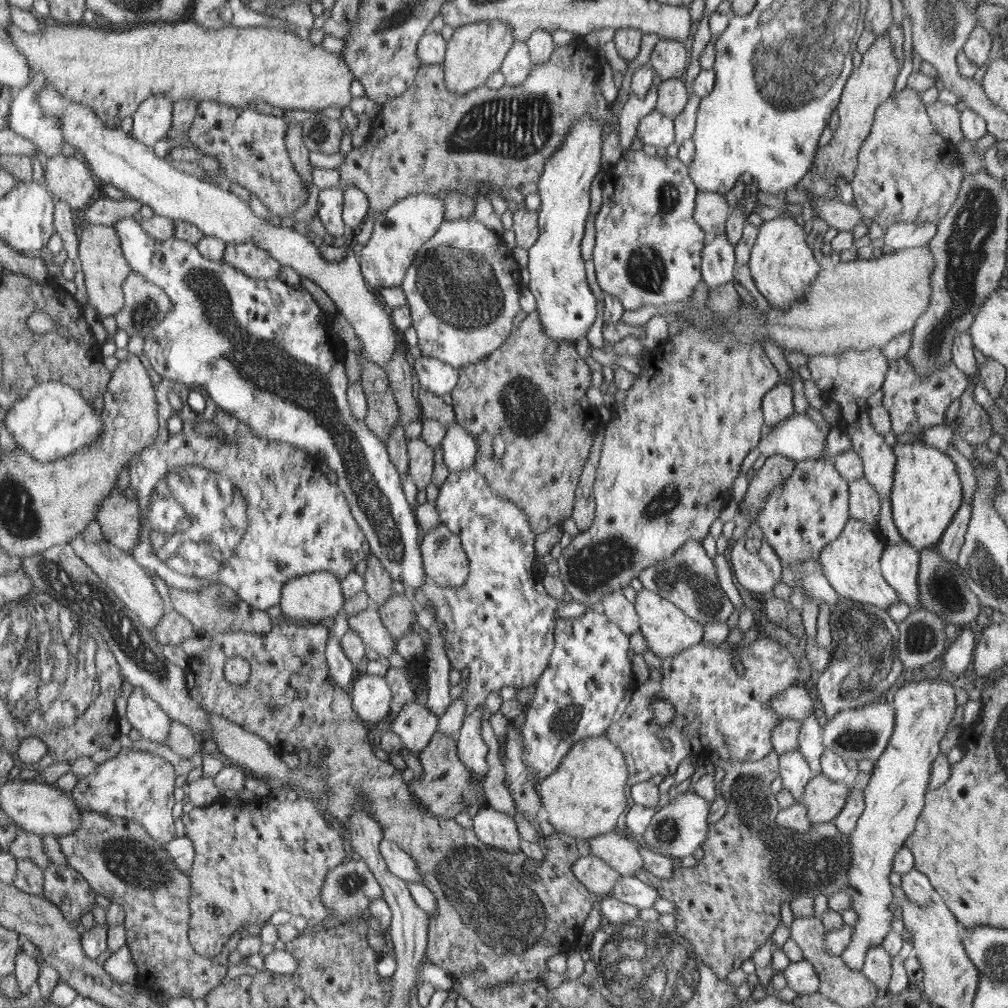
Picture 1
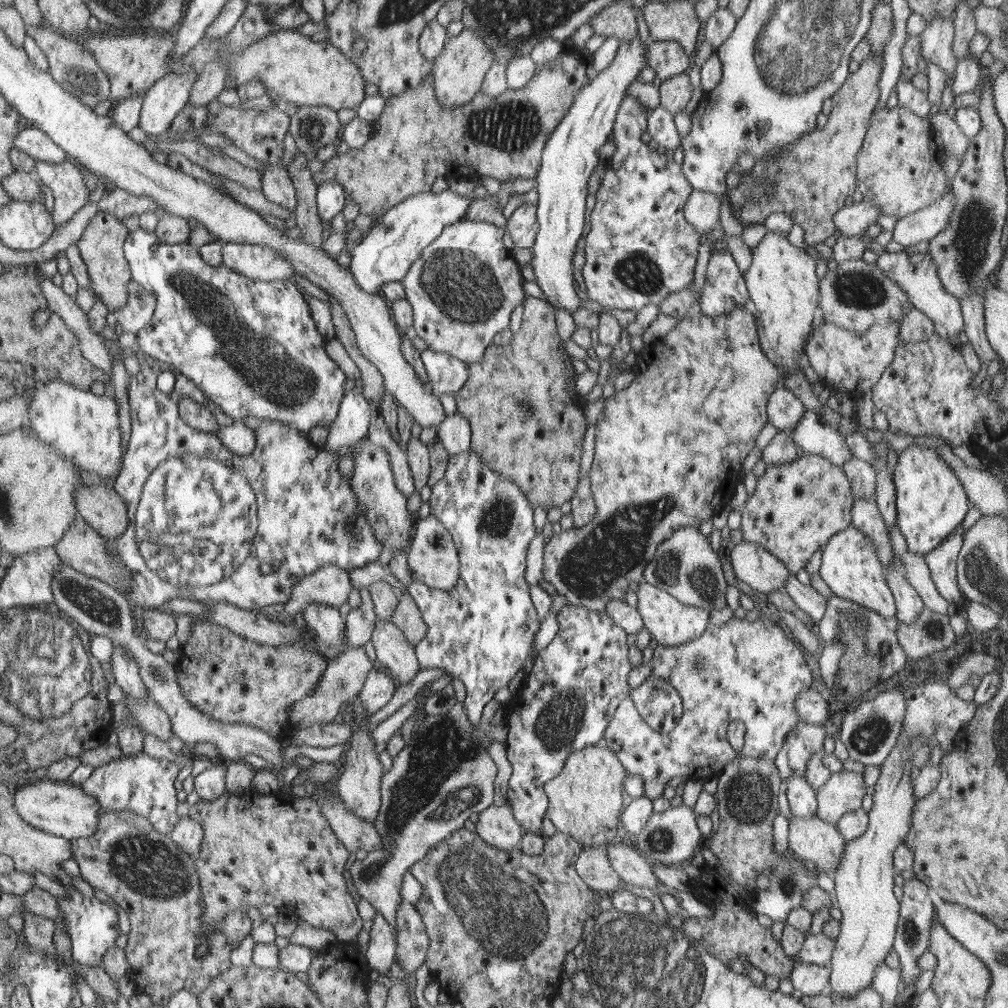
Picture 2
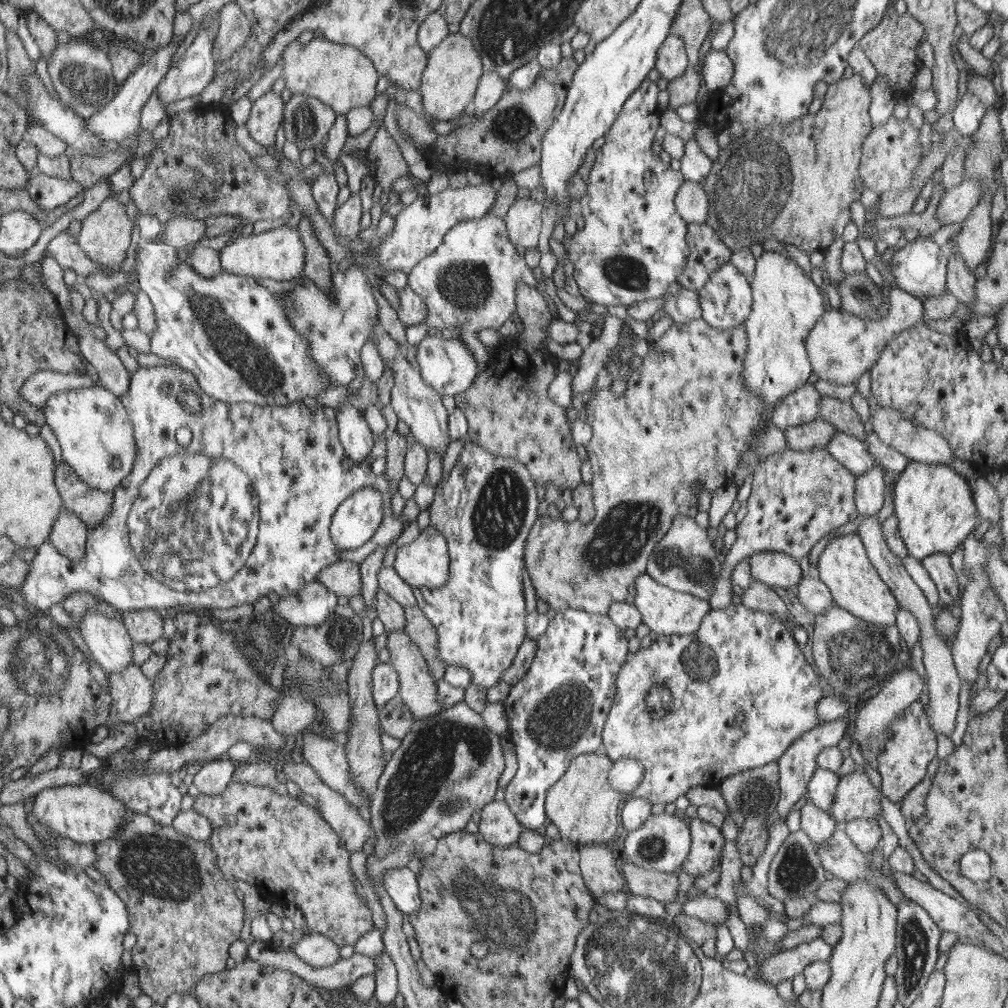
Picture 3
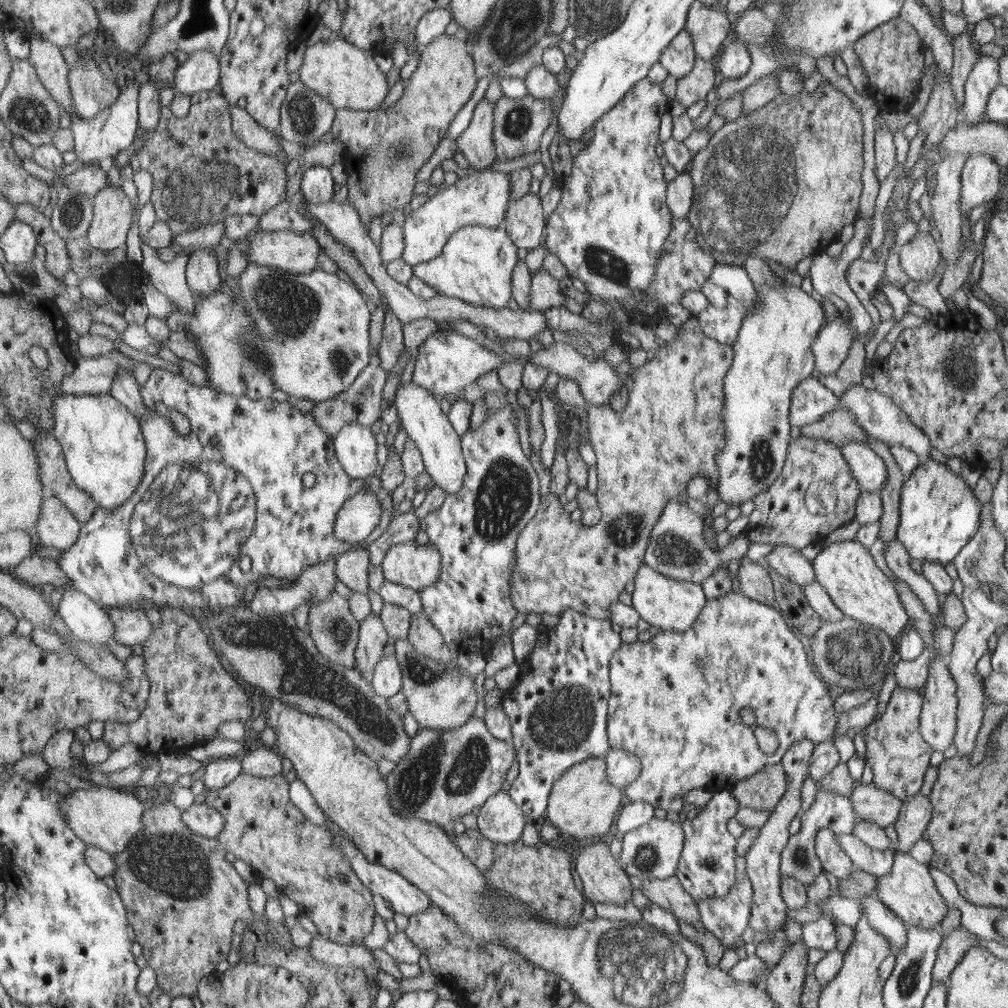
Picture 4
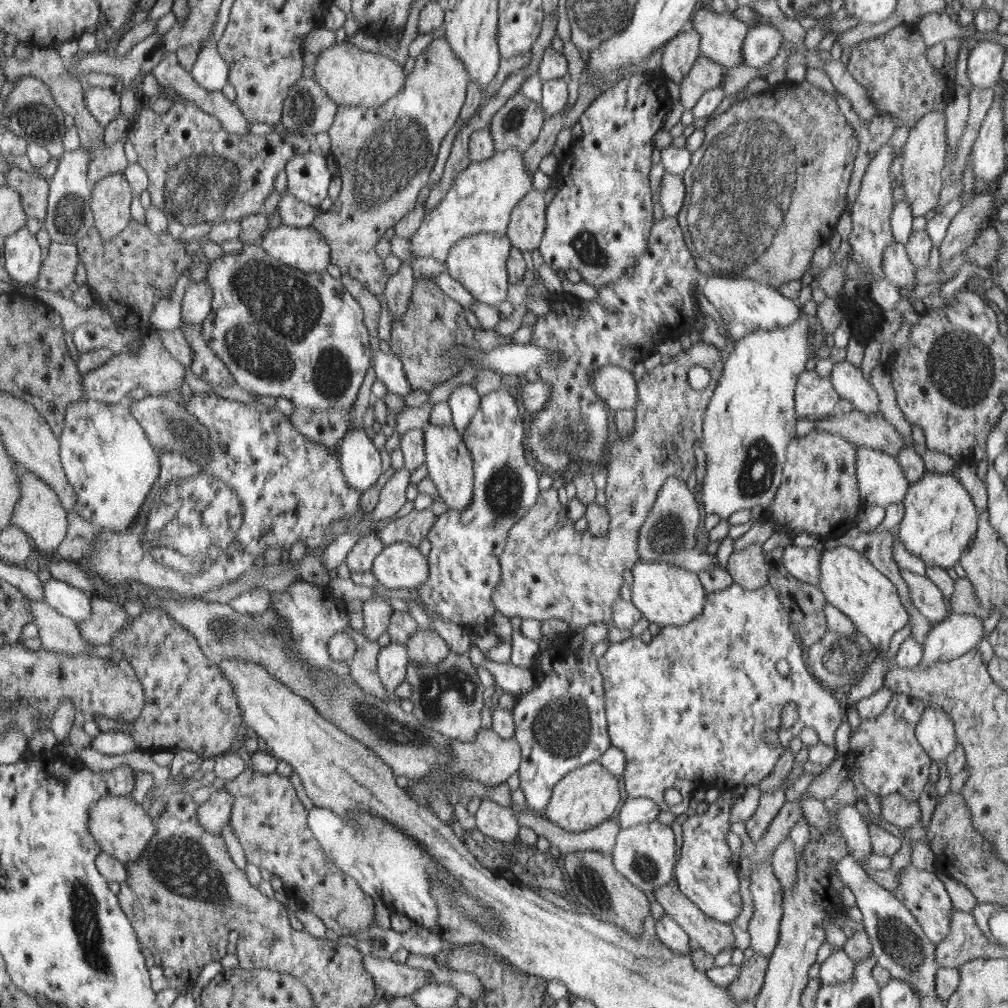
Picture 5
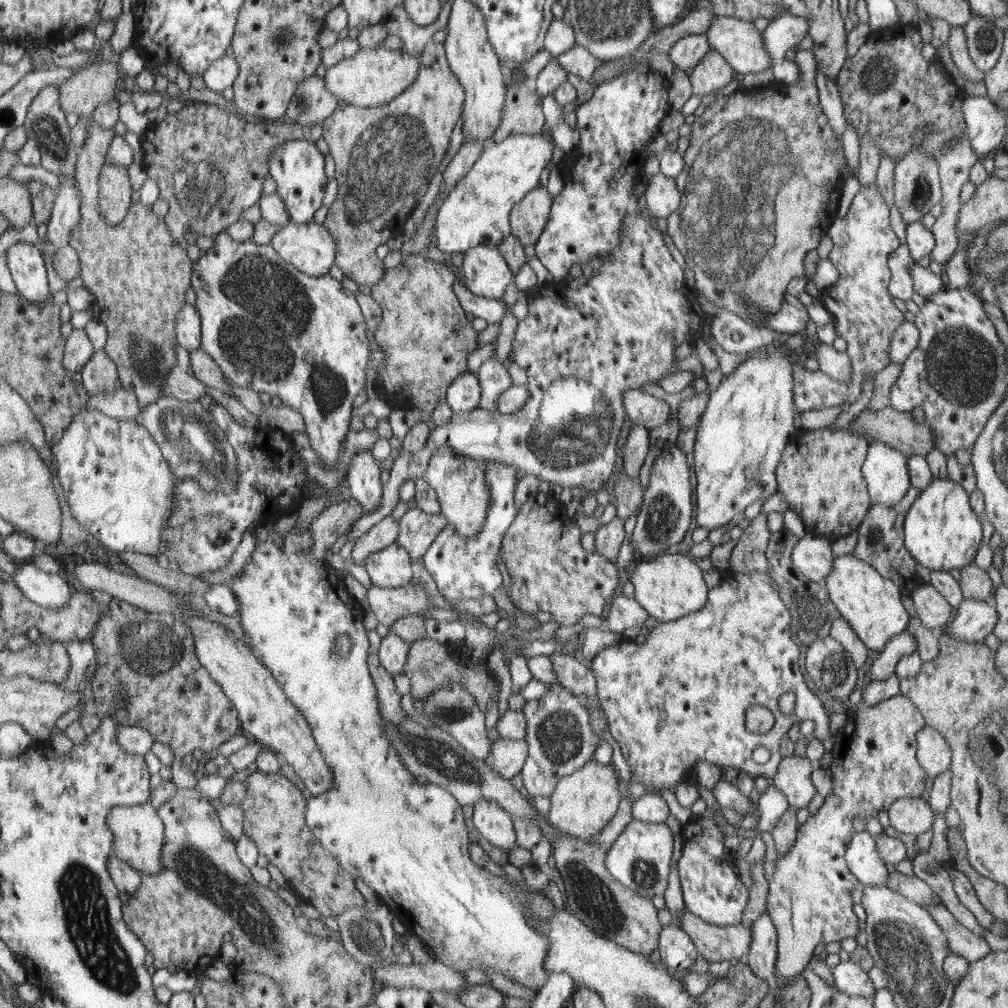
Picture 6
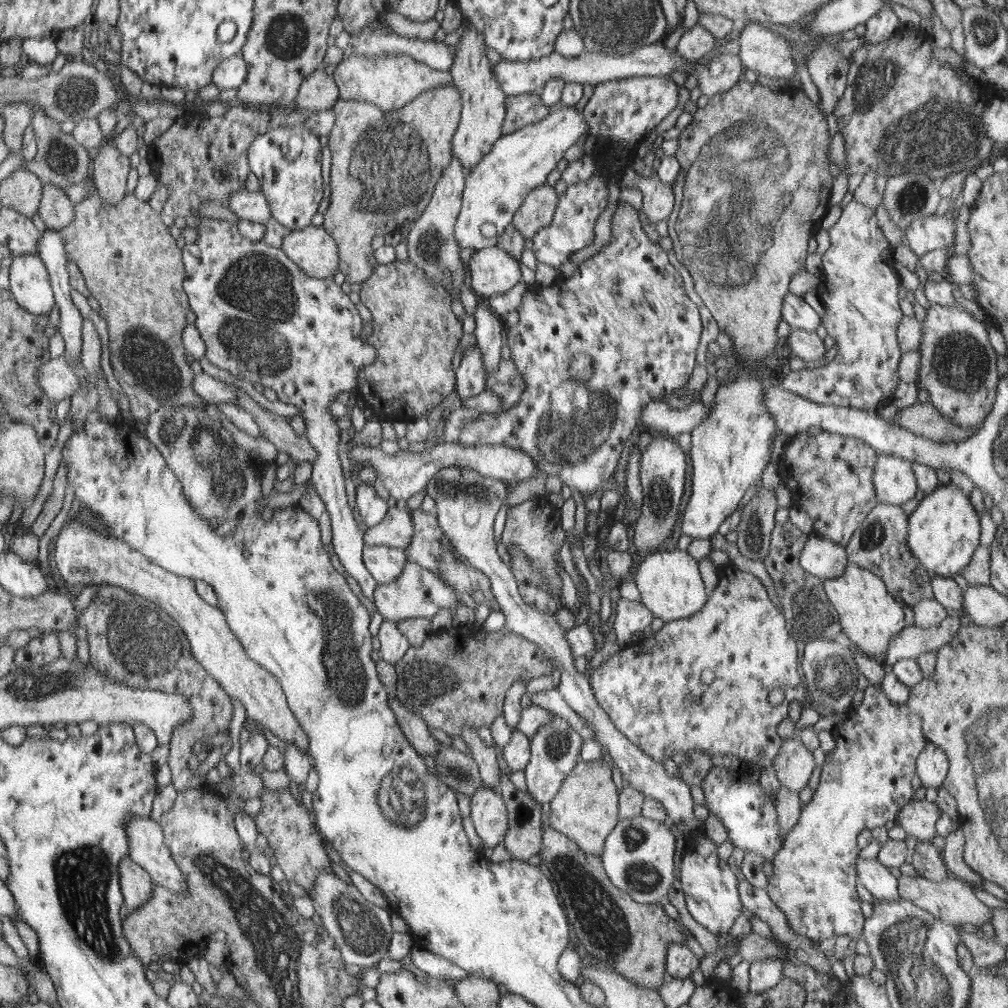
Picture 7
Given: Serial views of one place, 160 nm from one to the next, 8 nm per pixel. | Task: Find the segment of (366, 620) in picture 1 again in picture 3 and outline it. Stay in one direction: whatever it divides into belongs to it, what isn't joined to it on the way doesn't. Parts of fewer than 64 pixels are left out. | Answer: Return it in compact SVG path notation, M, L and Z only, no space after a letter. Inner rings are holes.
M392 630L386 632L386 642L384 645L389 653L388 664L393 667L396 674L400 677L400 693L402 703L410 710L413 720L425 718L443 710L442 706L436 701L436 681L428 671L427 664L420 654L416 644L403 630Z

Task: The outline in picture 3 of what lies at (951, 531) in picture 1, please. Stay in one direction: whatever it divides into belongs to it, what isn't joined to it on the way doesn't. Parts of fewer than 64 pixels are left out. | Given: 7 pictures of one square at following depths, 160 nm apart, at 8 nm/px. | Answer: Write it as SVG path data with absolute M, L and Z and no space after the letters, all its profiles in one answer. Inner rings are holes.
M937 553L922 558L920 561L936 586L940 605L950 607L953 601L958 599L959 592L955 572L949 563L949 555Z

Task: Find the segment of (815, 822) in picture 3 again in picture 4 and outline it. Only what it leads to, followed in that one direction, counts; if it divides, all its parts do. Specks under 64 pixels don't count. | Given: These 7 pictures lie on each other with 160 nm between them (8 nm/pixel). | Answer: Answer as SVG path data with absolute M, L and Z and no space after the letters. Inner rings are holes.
M828 828L817 830L814 838L814 854L820 860L823 871L830 873L837 880L845 880L845 877L851 876L853 864L837 845L832 830Z

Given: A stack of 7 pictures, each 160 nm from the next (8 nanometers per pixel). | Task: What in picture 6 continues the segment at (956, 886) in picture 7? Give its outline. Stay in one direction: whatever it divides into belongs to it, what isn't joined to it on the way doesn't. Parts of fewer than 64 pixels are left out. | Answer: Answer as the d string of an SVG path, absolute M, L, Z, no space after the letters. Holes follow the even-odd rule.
M898 871L889 872L887 874L886 887L924 908L935 906L935 904L941 904L943 906L943 900L939 899L929 889L929 886L915 875L905 876L905 874L900 874Z

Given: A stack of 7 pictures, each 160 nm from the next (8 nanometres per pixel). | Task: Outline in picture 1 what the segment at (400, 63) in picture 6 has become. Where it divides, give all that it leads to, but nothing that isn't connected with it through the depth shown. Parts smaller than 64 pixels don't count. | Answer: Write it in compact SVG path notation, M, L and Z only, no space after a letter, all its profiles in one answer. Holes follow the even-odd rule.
M181 20L181 22L161 23L161 24L146 24L130 26L123 32L105 32L105 30L96 29L92 30L88 25L82 24L61 24L51 21L41 21L41 30L29 34L29 32L23 32L19 30L18 26L13 24L5 26L7 35L11 39L11 43L17 47L17 51L21 53L26 60L28 66L28 72L31 76L35 74L42 74L44 79L43 85L48 88L56 90L60 94L61 98L66 98L75 104L82 104L89 107L91 112L103 123L105 127L117 127L121 120L129 118L132 113L135 112L137 105L143 102L147 97L154 94L164 94L171 100L177 101L182 98L193 98L196 100L212 100L213 102L220 102L221 104L230 104L231 106L252 106L255 100L263 100L267 104L280 110L311 110L320 111L327 106L338 106L340 109L347 108L351 95L349 94L349 84L351 80L355 78L351 69L344 61L344 59L337 54L331 54L331 52L325 52L321 44L313 46L309 40L300 40L292 33L281 32L277 29L266 28L265 26L259 26L254 28L246 27L232 27L226 26L217 28L217 30L203 30L202 26L196 25L189 20Z

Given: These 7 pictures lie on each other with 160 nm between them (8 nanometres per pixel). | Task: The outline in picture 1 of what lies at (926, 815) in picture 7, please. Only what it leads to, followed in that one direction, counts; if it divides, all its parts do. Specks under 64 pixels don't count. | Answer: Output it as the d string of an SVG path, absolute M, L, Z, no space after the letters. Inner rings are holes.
M819 774L811 776L807 784L803 787L800 804L805 807L806 817L811 823L828 823L830 824L835 815L845 804L846 794L849 788L843 781L829 780L825 775Z

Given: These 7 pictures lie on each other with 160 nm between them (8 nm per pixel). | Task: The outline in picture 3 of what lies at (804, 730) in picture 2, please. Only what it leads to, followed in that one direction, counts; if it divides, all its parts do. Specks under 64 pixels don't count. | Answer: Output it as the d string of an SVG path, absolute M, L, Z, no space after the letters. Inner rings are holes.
M846 715L842 719L835 719L829 722L821 722L816 727L806 730L798 739L795 739L783 751L783 754L776 760L778 770L778 791L779 797L776 802L776 810L780 821L785 817L791 806L801 799L806 792L807 781L811 778L816 767L816 756L825 748L835 747L847 726Z

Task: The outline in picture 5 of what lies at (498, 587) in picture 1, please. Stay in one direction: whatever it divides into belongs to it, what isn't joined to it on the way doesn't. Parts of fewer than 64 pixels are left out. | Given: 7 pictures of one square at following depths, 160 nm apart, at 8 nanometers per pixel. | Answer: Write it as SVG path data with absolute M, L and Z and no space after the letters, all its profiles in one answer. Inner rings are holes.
M499 388L480 398L480 407L473 415L469 426L461 432L460 438L468 448L472 458L473 490L472 501L465 506L465 510L445 510L439 514L432 528L428 531L427 538L430 542L428 552L428 578L417 588L418 597L429 610L433 610L439 618L453 622L463 628L464 632L476 622L476 624L490 624L491 617L496 610L492 605L492 593L500 582L499 557L504 552L508 531L525 513L532 508L537 501L537 474L533 470L533 464L523 454L521 438L521 418L517 412L517 406L513 404L513 398L504 388Z

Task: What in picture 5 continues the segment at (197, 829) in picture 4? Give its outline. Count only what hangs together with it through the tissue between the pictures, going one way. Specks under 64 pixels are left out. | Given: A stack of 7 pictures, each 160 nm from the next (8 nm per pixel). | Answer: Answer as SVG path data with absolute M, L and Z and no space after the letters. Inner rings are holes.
M223 788L211 790L206 802L197 805L197 818L205 831L220 836L220 830L228 824L232 796Z

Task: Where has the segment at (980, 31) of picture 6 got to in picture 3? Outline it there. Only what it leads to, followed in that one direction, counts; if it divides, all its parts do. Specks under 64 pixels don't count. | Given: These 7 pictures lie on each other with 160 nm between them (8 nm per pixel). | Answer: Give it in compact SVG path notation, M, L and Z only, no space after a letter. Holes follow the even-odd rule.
M966 90L959 102L951 110L954 131L963 136L971 135L972 132L977 130L985 110L986 106Z

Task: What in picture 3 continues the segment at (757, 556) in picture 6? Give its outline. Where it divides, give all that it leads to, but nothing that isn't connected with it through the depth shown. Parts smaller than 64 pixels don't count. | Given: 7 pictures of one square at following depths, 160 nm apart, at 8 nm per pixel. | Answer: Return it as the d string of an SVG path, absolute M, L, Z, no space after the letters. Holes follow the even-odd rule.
M750 581L747 589L741 595L742 605L759 612L772 613L776 617L787 620L788 612L785 603L774 591L773 587L757 582Z

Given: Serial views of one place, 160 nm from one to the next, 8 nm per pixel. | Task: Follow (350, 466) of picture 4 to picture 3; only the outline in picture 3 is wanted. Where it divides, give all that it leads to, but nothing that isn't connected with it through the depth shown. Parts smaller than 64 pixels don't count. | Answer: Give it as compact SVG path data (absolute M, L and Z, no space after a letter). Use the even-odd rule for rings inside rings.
M343 404L335 412L339 442L344 448L345 456L353 464L363 463L376 439L364 420L364 414L351 404Z

